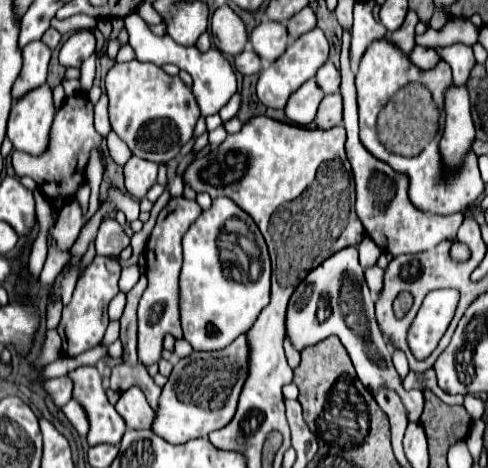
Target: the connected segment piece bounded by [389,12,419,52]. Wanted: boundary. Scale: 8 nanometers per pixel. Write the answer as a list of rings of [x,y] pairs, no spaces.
[[[409,12],[407,18],[405,18],[405,22],[403,22],[403,26],[401,26],[399,30],[395,30],[395,32],[389,34],[389,40],[391,40],[393,44],[397,44],[399,50],[411,52],[413,46],[415,46],[415,40],[413,40],[413,38],[415,38],[415,24],[417,24],[417,22],[419,22],[417,14],[415,14],[415,12]]]

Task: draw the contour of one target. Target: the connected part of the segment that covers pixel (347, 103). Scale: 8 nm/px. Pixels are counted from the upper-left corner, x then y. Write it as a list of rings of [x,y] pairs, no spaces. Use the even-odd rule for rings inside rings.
[[[353,72],[351,76],[343,76],[341,82],[341,96],[343,96],[343,126],[347,130],[347,144],[345,144],[345,152],[347,158],[351,162],[353,168],[353,178],[355,178],[355,212],[365,228],[365,234],[383,250],[389,252],[391,256],[399,256],[399,254],[419,254],[421,250],[429,250],[435,248],[439,242],[455,238],[461,222],[463,222],[463,214],[451,214],[451,216],[437,216],[437,214],[423,214],[421,210],[415,210],[415,206],[411,206],[411,200],[407,196],[407,188],[405,188],[405,176],[397,174],[395,170],[391,170],[391,166],[387,166],[385,162],[377,160],[373,154],[369,154],[365,150],[365,146],[359,142],[359,128],[357,128],[357,102],[355,102],[355,86],[353,86]],[[383,174],[393,182],[395,194],[391,198],[389,204],[385,204],[385,208],[379,208],[375,194],[371,192],[371,178]]]

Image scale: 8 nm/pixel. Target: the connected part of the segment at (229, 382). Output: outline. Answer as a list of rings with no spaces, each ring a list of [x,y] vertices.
[[[241,334],[225,350],[217,352],[191,352],[187,358],[175,362],[167,384],[163,386],[159,408],[151,430],[171,444],[183,444],[193,438],[207,436],[231,422],[241,388],[249,372],[249,344],[247,334]]]

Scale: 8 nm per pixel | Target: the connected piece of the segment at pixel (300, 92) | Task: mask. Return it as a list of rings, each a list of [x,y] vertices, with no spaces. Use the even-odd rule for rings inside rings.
[[[307,80],[289,96],[285,116],[297,126],[309,126],[315,120],[315,110],[323,96],[325,94],[319,90],[319,86],[315,86],[315,80]]]

